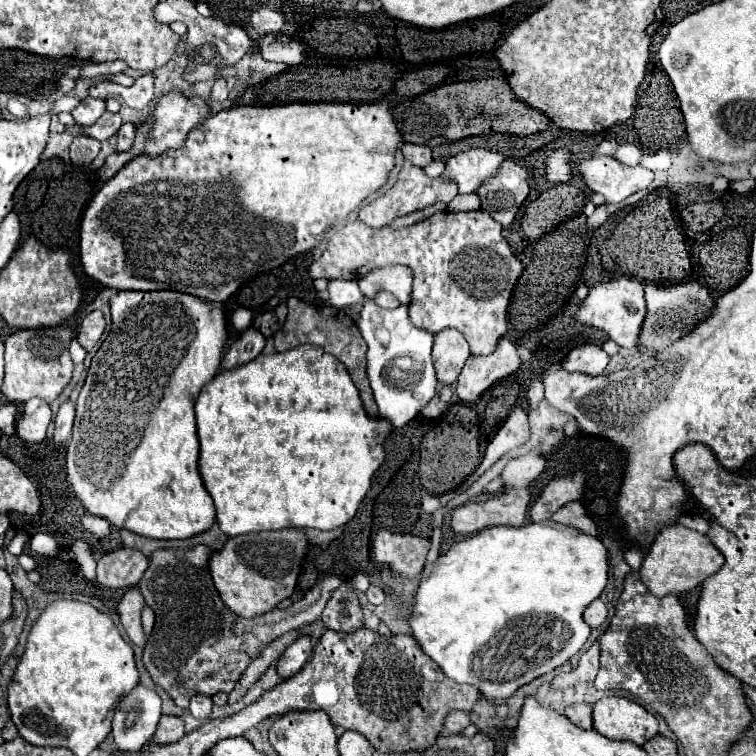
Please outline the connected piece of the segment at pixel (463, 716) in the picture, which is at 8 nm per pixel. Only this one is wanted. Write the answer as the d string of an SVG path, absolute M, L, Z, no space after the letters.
M454 710L446 716L446 722L444 722L444 730L448 734L462 734L462 730L470 726L470 716L468 712L460 712L460 710Z

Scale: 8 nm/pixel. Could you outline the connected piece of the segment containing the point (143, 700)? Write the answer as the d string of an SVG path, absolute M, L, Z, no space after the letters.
M142 684L120 700L112 720L112 736L120 752L136 752L152 738L162 716L160 706L162 698Z

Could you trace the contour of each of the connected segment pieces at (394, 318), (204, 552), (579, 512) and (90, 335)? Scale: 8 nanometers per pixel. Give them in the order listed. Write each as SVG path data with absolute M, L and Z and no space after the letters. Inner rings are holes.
M332 279L328 282L328 302L336 308L343 305L352 305L354 302L364 302L358 328L362 332L362 338L368 344L368 366L366 376L370 380L370 386L374 390L374 400L380 410L380 418L388 420L392 428L402 428L410 420L414 420L426 404L436 394L436 370L432 364L432 334L426 330L416 328L410 322L408 306L400 304L394 310L386 310L374 304L374 300L364 300L362 292L358 290L354 280ZM394 358L408 358L410 362L392 362Z
M206 546L156 550L138 584L144 602L156 612L156 626L144 646L144 668L152 682L166 690L176 706L184 710L194 694L214 696L216 692L232 692L242 672L260 656L266 644L284 632L318 620L332 592L340 586L338 578L324 578L304 596L304 600L294 602L290 608L276 608L256 620L246 620L230 612L220 600L208 572L210 554L212 550Z
M572 502L572 504L566 504L564 508L560 508L558 512L554 512L552 516L554 522L558 524L564 524L564 526L570 526L570 528L576 528L584 534L590 534L590 536L598 536L598 528L594 524L594 520L590 518L590 514L586 512L584 504L582 502Z
M94 310L94 312L86 314L86 318L82 320L82 326L80 326L80 332L78 332L78 342L86 350L92 350L94 344L104 334L104 330L106 330L106 320L104 320L100 310Z

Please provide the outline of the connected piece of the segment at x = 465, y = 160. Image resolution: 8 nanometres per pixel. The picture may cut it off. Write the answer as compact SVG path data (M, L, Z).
M470 148L446 162L442 178L456 182L460 194L476 192L476 188L484 180L488 180L488 176L496 174L496 168L498 164L502 164L502 160L504 158L496 152L482 150L482 148Z

